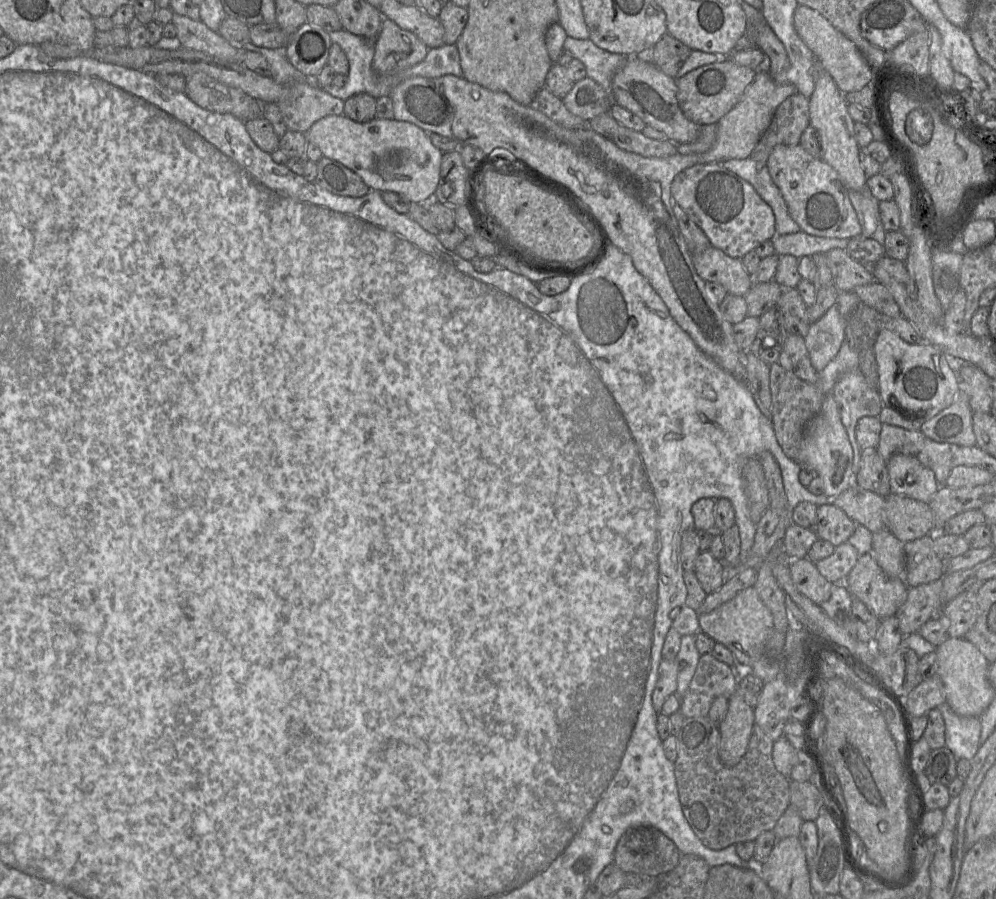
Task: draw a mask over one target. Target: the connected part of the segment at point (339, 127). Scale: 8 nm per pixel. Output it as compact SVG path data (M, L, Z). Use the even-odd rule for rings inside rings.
M343 114L330 115L315 122L305 134L306 140L317 145L324 157L337 160L355 172L370 190L392 191L417 204L427 204L434 197L440 179L443 152L432 144L428 133L414 123L376 117L367 122L356 122Z

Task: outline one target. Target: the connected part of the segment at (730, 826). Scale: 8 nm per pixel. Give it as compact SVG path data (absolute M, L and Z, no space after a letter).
M708 716L685 717L676 735L678 755L674 762L679 800L690 827L701 842L712 850L721 850L739 842L755 841L764 831L773 830L790 805L790 779L782 775L772 759L774 741L754 725L746 753L733 767L725 766L719 757L720 732Z

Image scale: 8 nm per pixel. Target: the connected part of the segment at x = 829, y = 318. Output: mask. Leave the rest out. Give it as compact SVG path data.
M835 303L818 321L810 324L809 331L804 340L811 364L818 373L823 371L838 354L845 340L846 323L847 318L839 312L838 306Z

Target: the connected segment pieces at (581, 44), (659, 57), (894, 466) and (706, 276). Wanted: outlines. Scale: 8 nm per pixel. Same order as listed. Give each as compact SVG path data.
M570 36L566 37L563 49L569 51L573 58L580 60L586 67L587 76L612 98L613 77L629 57L601 49L590 39L575 39Z
M666 33L654 46L654 65L667 76L676 79L677 73L692 50Z
M894 454L886 465L892 494L930 503L940 487L934 472L913 456Z
M710 245L702 252L693 252L692 261L698 275L705 282L722 285L728 294L744 297L754 284L741 259L731 257Z

